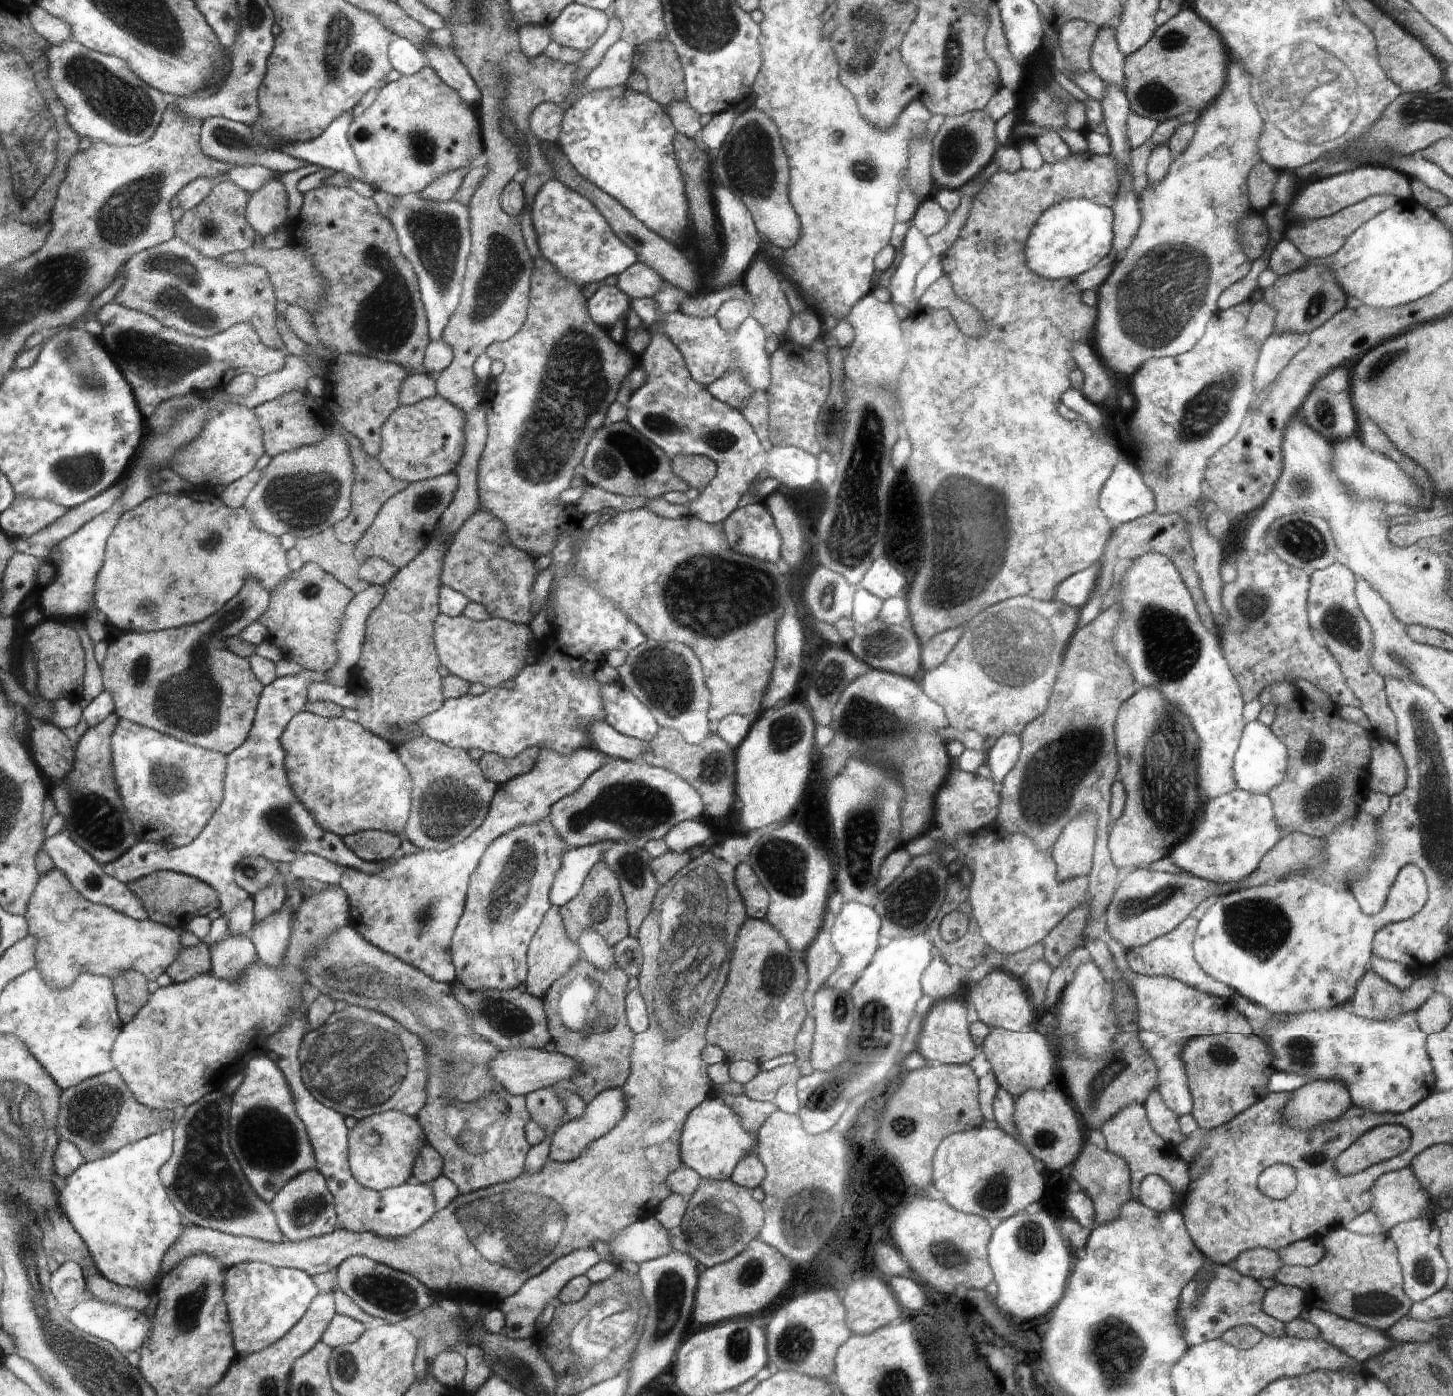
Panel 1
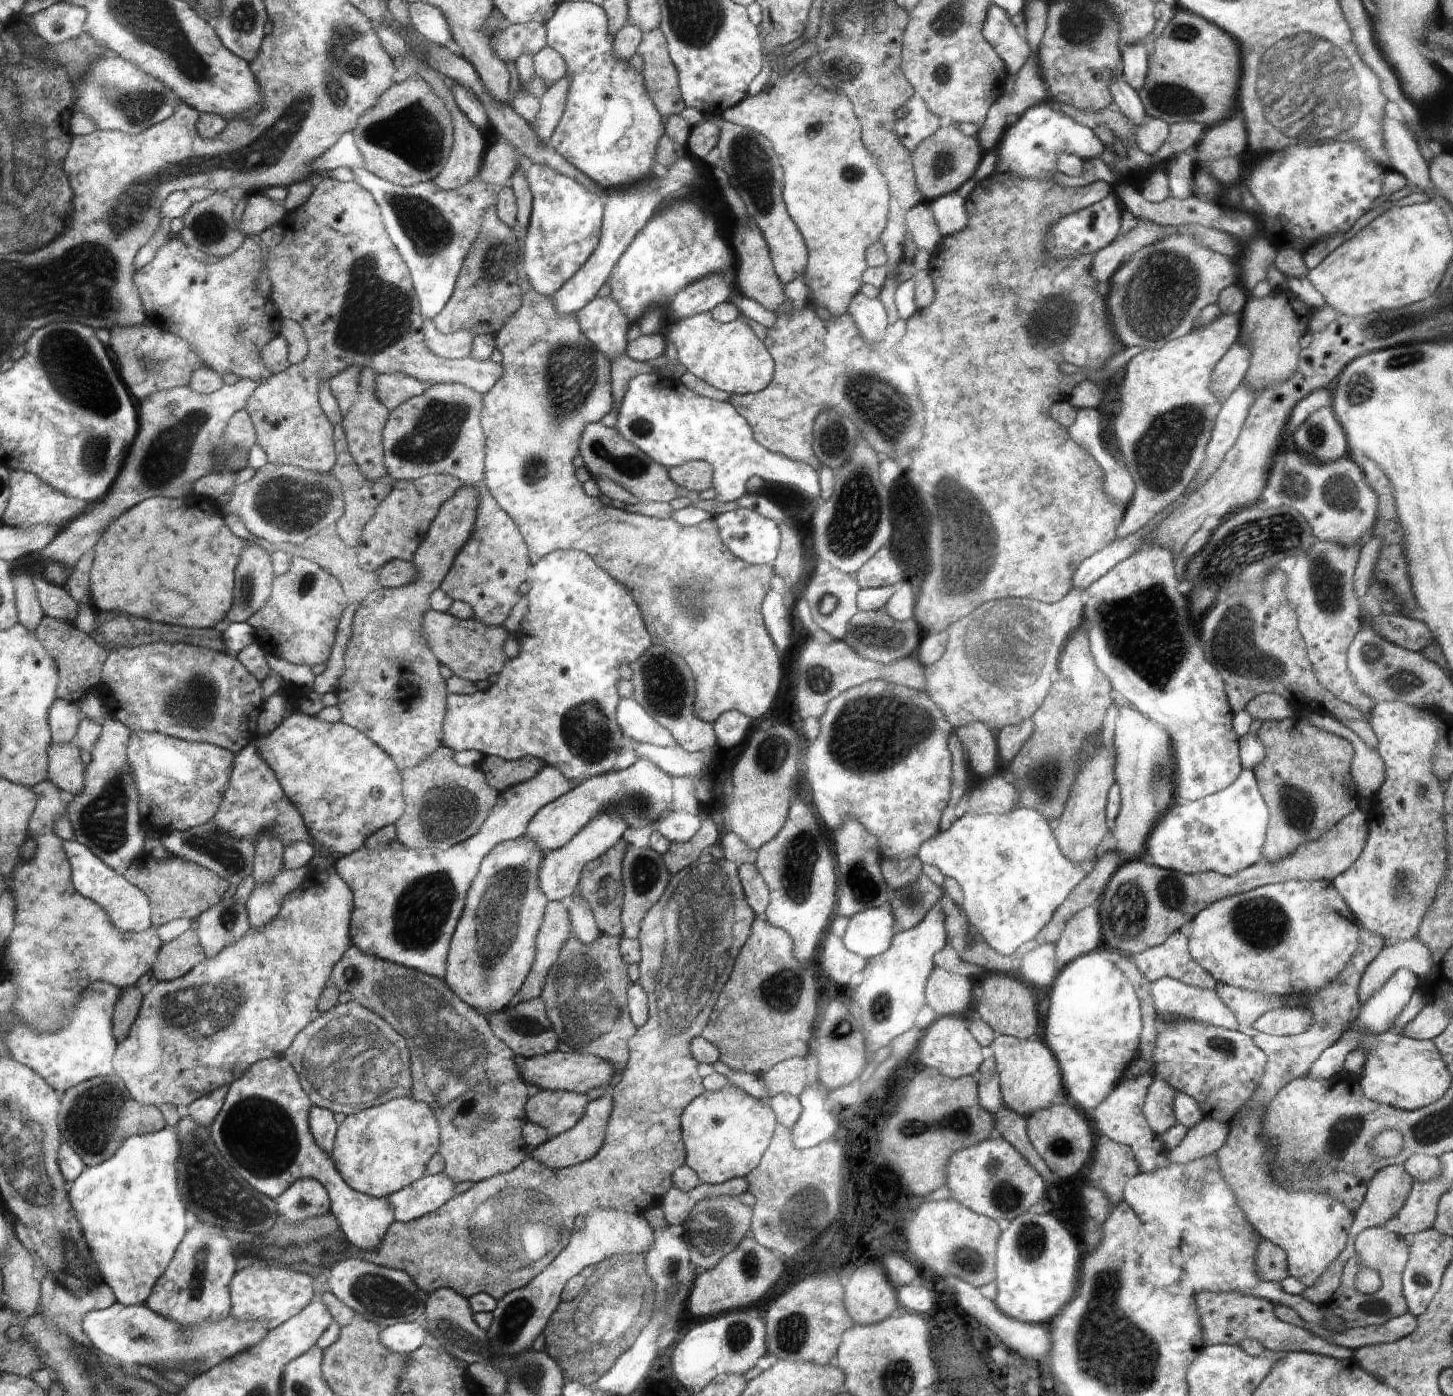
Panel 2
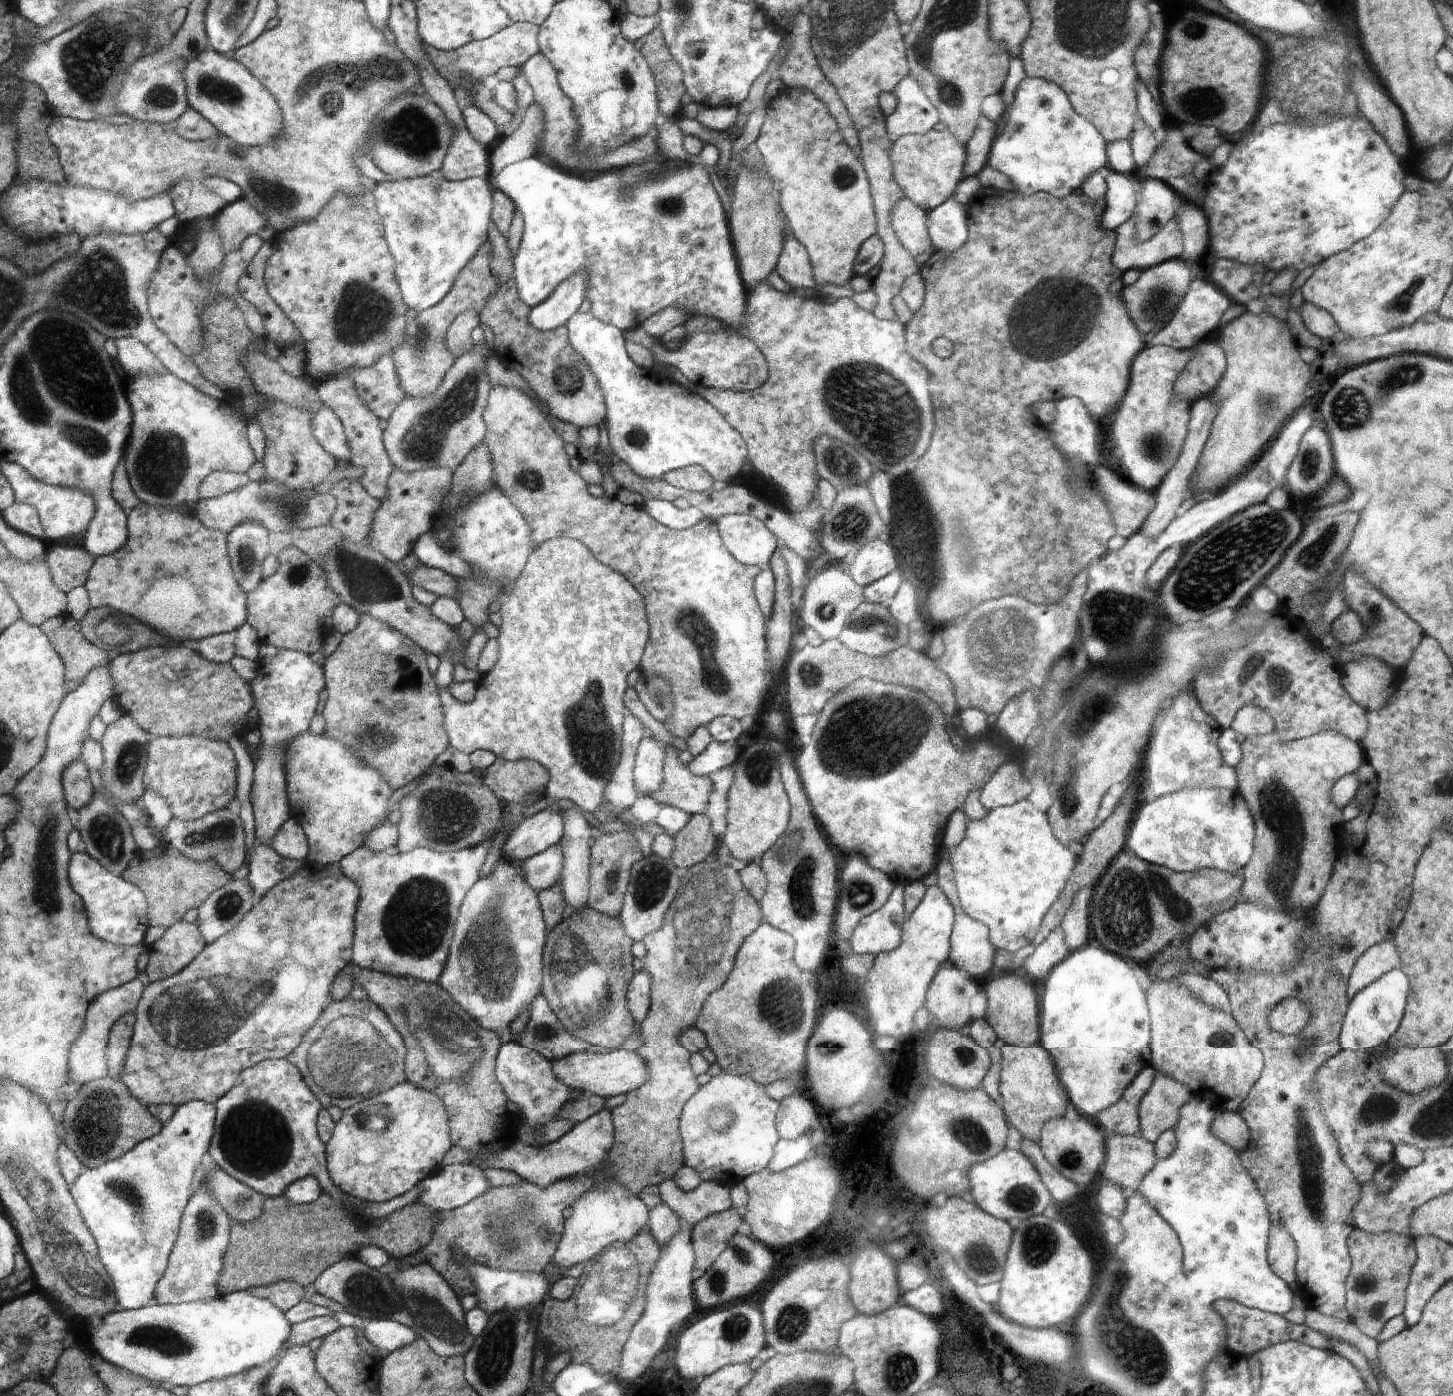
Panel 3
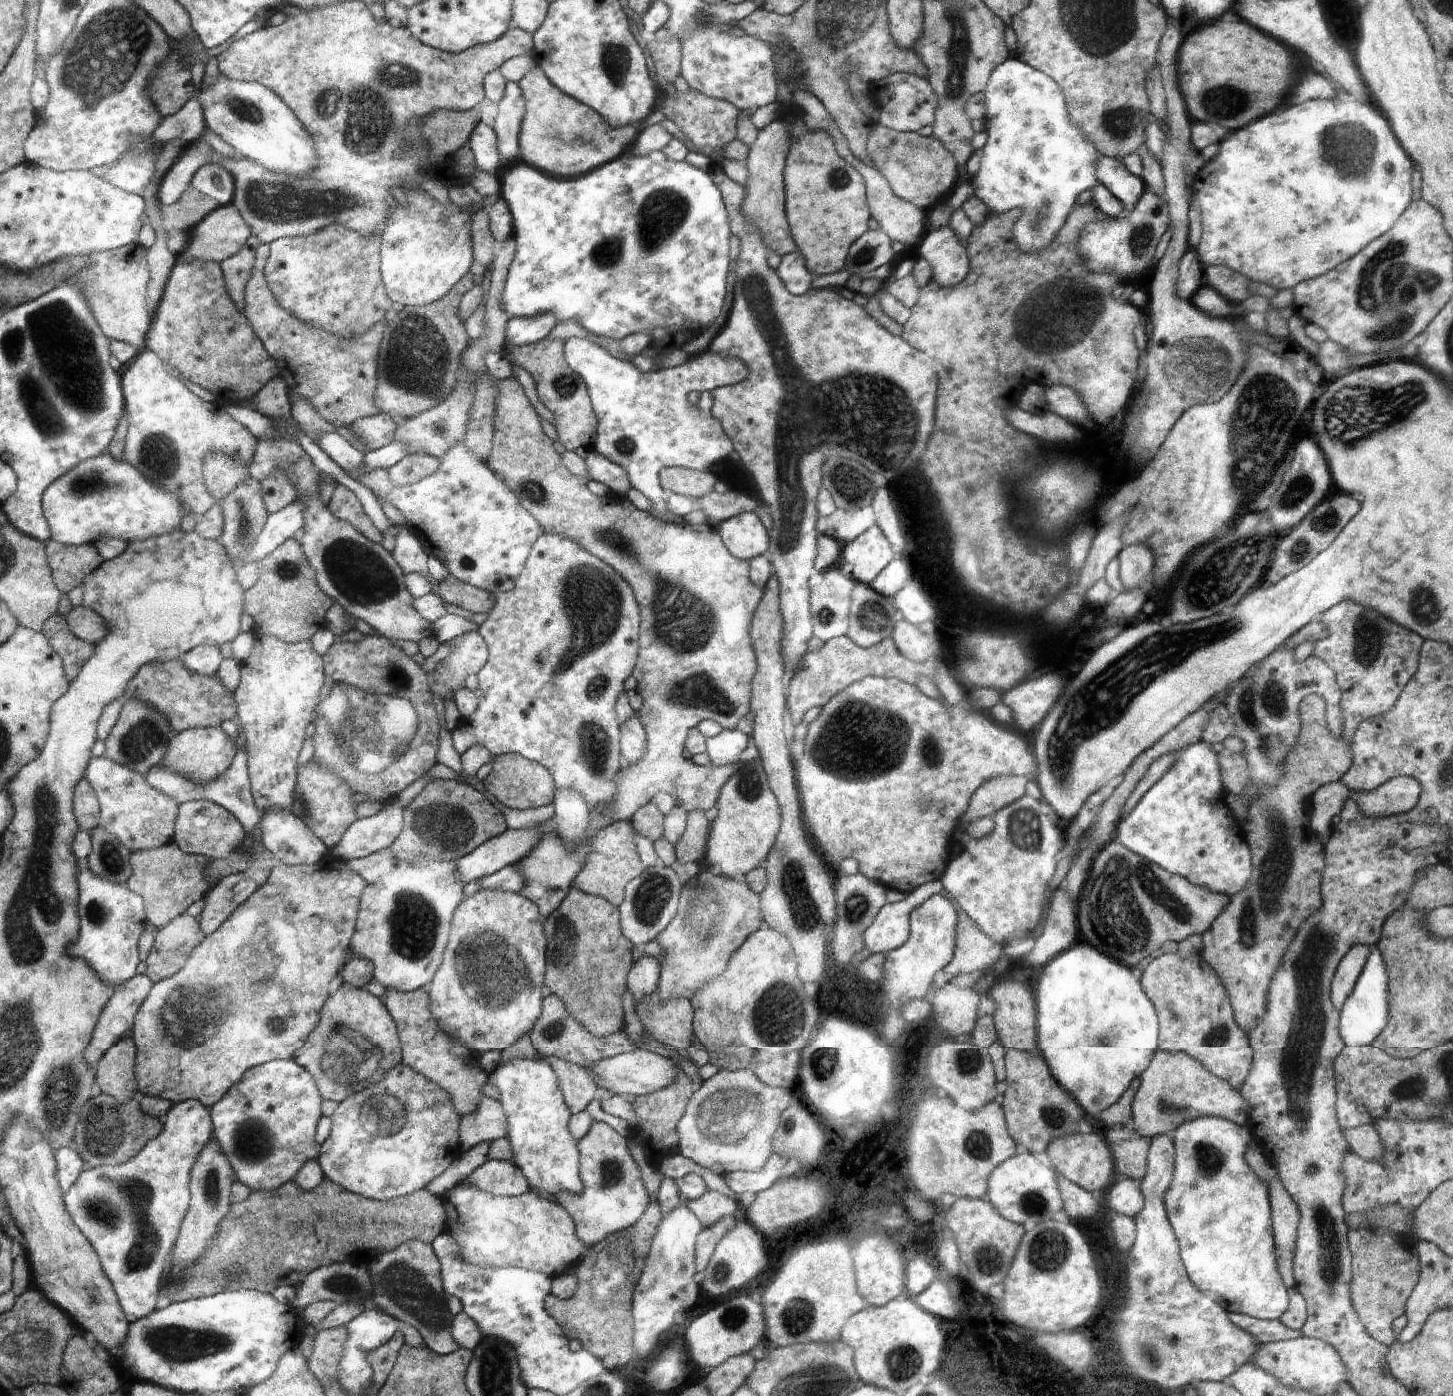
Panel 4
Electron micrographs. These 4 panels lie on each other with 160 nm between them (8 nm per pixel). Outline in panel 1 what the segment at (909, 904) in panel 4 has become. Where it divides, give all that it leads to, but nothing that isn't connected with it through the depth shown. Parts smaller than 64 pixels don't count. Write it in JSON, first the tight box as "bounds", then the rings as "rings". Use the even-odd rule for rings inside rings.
{"bounds":[831,901,880,990],"rings":[[[848,901],[843,903],[840,912],[835,915],[835,921],[831,928],[831,941],[834,948],[841,954],[840,970],[846,970],[852,973],[844,972],[834,984],[842,990],[849,990],[861,975],[862,970],[868,967],[874,950],[878,948],[878,930],[880,930],[880,918],[874,908],[868,905],[860,904],[858,901]]]}

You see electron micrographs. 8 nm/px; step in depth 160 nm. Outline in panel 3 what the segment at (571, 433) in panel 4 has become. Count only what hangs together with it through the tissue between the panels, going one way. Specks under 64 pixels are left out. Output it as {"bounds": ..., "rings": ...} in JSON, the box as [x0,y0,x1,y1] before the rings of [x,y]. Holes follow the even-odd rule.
{"bounds":[479,224,766,815],"rings":[[[490,224],[488,240],[494,249],[494,256],[491,262],[491,269],[493,273],[499,278],[501,287],[499,291],[487,301],[485,307],[479,312],[480,322],[486,324],[492,332],[494,332],[494,353],[510,368],[518,371],[520,376],[525,378],[527,382],[527,390],[516,387],[503,387],[495,386],[489,392],[488,406],[485,408],[484,419],[485,424],[488,426],[488,435],[484,440],[487,448],[490,450],[490,454],[493,457],[494,464],[497,467],[495,472],[496,488],[501,492],[504,492],[508,500],[513,501],[520,512],[525,516],[525,519],[529,523],[532,534],[532,545],[533,548],[538,548],[543,542],[549,541],[551,538],[574,538],[574,540],[582,541],[586,548],[589,548],[590,552],[594,552],[594,558],[596,560],[602,560],[602,564],[606,564],[608,568],[614,568],[614,572],[622,572],[622,576],[626,576],[626,580],[630,580],[630,584],[634,584],[634,588],[638,588],[638,592],[642,592],[642,600],[646,600],[646,608],[650,608],[650,632],[654,632],[654,636],[650,636],[650,648],[646,648],[646,660],[642,660],[642,668],[646,668],[646,672],[662,672],[665,677],[670,679],[672,683],[672,698],[674,698],[674,706],[670,716],[662,722],[664,727],[669,731],[670,742],[664,744],[664,766],[662,766],[662,788],[653,793],[653,798],[666,805],[672,805],[676,808],[680,808],[682,812],[686,812],[689,815],[694,813],[706,814],[708,810],[708,801],[710,800],[710,794],[714,790],[714,780],[712,776],[698,776],[694,772],[690,772],[688,765],[682,764],[682,761],[678,760],[678,754],[681,752],[674,748],[672,744],[673,740],[679,738],[681,740],[688,740],[693,732],[698,727],[707,726],[712,720],[717,719],[720,716],[730,716],[730,718],[736,718],[740,721],[744,716],[754,716],[760,708],[760,702],[762,702],[762,696],[764,696],[764,688],[766,688],[766,658],[764,658],[764,650],[766,650],[766,622],[764,622],[764,614],[761,611],[760,602],[756,597],[755,580],[761,568],[756,565],[745,565],[737,559],[725,547],[724,541],[721,539],[720,527],[717,521],[711,521],[710,519],[702,519],[698,521],[694,526],[684,530],[670,530],[666,526],[662,526],[660,522],[656,522],[652,516],[648,516],[649,513],[644,508],[636,507],[634,505],[624,505],[615,497],[593,497],[588,490],[586,490],[586,482],[582,480],[581,476],[578,476],[572,468],[570,468],[570,462],[568,462],[568,454],[564,452],[564,439],[560,436],[555,427],[562,422],[564,424],[573,424],[574,426],[585,429],[588,426],[598,426],[605,420],[607,415],[607,406],[605,404],[605,396],[601,391],[600,385],[598,384],[597,378],[592,374],[590,367],[586,364],[586,361],[582,358],[582,355],[569,343],[569,334],[565,325],[559,326],[554,331],[538,332],[534,329],[529,320],[530,308],[519,296],[517,292],[517,284],[512,277],[513,272],[513,252],[507,243],[506,234],[502,234],[498,227],[494,224]]]}

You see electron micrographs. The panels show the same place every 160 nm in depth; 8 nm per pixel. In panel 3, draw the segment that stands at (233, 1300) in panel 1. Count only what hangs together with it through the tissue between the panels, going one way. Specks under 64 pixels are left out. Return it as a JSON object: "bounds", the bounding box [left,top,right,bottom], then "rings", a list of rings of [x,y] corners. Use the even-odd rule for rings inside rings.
{"bounds":[247,1281,305,1313],"rings":[[[278,1281],[270,1285],[257,1286],[247,1290],[259,1299],[266,1299],[286,1313],[296,1306],[305,1294],[303,1287],[296,1282]]]}

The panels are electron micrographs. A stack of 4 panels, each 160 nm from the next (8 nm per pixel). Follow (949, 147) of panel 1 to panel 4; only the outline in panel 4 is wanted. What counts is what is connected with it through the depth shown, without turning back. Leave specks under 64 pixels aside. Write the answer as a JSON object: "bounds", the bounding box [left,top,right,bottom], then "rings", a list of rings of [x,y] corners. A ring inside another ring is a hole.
{"bounds":[867,123,961,210],"rings":[[[880,123],[867,143],[867,150],[878,170],[886,177],[893,191],[918,208],[931,210],[945,200],[959,183],[961,168],[953,154],[936,137],[918,132],[898,132]]]}

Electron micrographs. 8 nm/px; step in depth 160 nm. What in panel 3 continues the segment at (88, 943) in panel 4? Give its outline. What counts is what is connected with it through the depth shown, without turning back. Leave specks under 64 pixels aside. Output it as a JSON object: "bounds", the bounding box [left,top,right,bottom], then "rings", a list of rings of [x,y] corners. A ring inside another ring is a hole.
{"bounds":[70,852,150,946],"rings":[[[75,852],[70,867],[70,876],[74,888],[86,900],[86,908],[90,908],[90,920],[94,920],[94,932],[102,936],[102,940],[110,940],[118,946],[136,946],[144,940],[150,924],[148,919],[148,898],[145,893],[124,880],[121,875],[110,872],[88,852]]]}

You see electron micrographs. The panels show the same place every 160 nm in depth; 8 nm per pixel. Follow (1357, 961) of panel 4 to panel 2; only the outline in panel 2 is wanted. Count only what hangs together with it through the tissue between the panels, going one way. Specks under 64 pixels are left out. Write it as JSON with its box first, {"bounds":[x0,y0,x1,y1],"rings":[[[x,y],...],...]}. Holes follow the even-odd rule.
{"bounds":[1357,939,1433,1004],"rings":[[[1410,939],[1401,943],[1384,946],[1380,954],[1366,967],[1357,990],[1360,1004],[1364,1004],[1377,993],[1399,968],[1407,968],[1420,976],[1433,967],[1433,954],[1427,944]]]}

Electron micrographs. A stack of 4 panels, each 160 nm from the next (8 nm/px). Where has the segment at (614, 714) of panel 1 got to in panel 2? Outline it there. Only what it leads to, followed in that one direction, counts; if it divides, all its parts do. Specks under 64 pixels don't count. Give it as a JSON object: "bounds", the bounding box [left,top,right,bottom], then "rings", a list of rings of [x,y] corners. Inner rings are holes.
{"bounds":[617,696,676,747],"rings":[[[631,696],[622,697],[618,703],[617,721],[628,740],[663,747],[676,745],[670,731],[658,724]]]}

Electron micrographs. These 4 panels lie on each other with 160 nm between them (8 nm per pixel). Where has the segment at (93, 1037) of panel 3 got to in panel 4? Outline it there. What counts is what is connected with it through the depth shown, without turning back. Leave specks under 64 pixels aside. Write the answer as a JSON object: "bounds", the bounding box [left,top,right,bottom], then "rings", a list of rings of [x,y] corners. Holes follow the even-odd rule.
{"bounds":[86,973,153,1070],"rings":[[[136,973],[118,986],[114,1000],[106,1006],[106,1012],[102,1012],[102,1020],[98,1020],[98,1028],[94,1028],[94,1040],[90,1040],[90,1048],[86,1050],[90,1068],[96,1070],[102,1054],[122,1036],[132,1032],[134,1016],[140,1004],[145,1002],[153,983],[149,976]]]}

